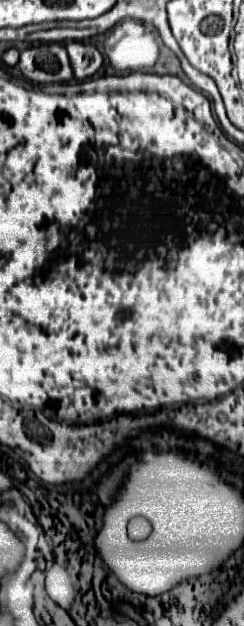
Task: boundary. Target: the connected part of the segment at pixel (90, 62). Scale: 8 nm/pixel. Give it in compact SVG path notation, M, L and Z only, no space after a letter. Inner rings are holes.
M69 42L67 52L69 52L74 78L78 81L91 78L103 64L103 56L99 54L99 50L93 44Z

